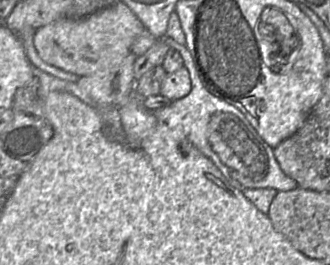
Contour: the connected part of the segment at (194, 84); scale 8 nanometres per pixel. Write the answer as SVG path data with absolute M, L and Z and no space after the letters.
M165 36L164 40L170 48L173 48L180 54L183 60L183 65L189 73L189 77L191 80L191 91L185 97L176 101L172 101L166 107L151 111L152 114L158 122L164 123L172 129L181 131L193 146L195 146L203 155L205 155L214 163L214 165L221 171L223 176L227 178L231 185L242 191L243 187L241 185L239 186L238 181L232 178L232 174L230 173L229 168L221 162L219 156L212 150L208 141L207 129L211 116L217 112L227 112L234 114L242 121L246 121L245 116L235 106L226 102L223 99L216 97L206 89L194 65L192 56L185 46L177 43L174 39L170 38L169 36Z

